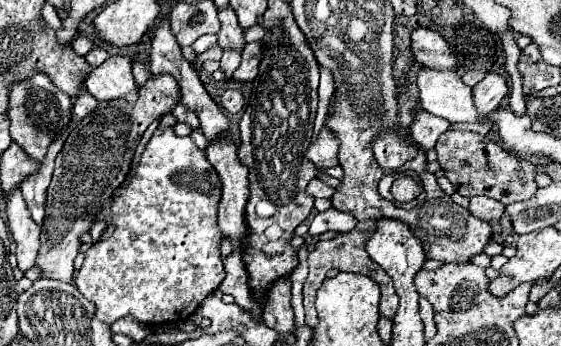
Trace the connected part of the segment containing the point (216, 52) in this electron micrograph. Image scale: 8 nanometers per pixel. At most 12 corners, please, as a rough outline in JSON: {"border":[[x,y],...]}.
{"border":[[215,44],[198,56],[194,67],[198,69],[202,61],[221,59],[223,50]]}

